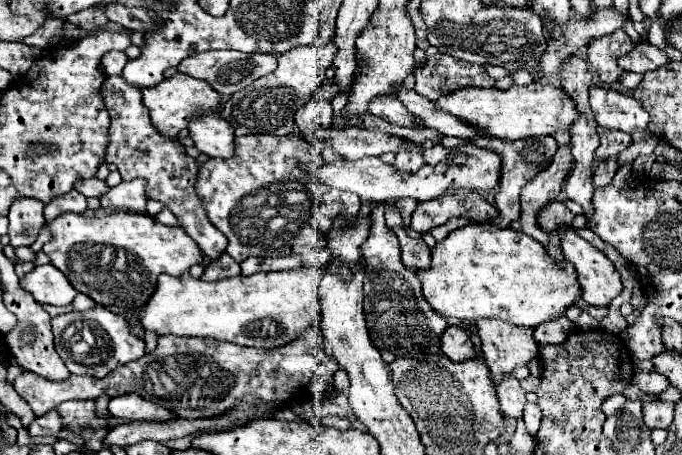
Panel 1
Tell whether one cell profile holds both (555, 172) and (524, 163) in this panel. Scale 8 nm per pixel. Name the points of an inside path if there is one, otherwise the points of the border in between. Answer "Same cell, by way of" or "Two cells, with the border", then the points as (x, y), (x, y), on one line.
Two cells, with the border (519, 219), (522, 187), (525, 187), (526, 183), (530, 182), (530, 179), (535, 178), (540, 171), (543, 171), (552, 162), (559, 147)

